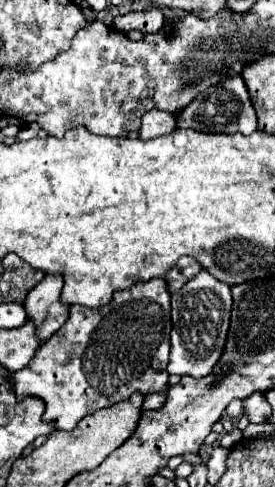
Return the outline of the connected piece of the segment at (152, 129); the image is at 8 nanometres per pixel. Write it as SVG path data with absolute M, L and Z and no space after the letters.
M150 109L144 117L142 117L142 125L140 125L140 139L156 139L162 135L168 135L176 129L176 121L170 113L160 111L160 109Z

